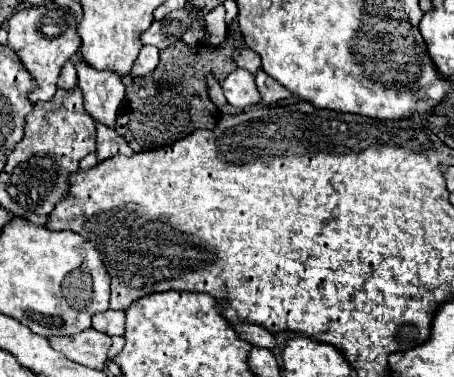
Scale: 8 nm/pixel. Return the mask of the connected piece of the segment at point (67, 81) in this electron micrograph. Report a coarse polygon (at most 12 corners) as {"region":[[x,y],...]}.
{"region":[[72,62],[62,66],[58,88],[76,88],[76,66]]}

